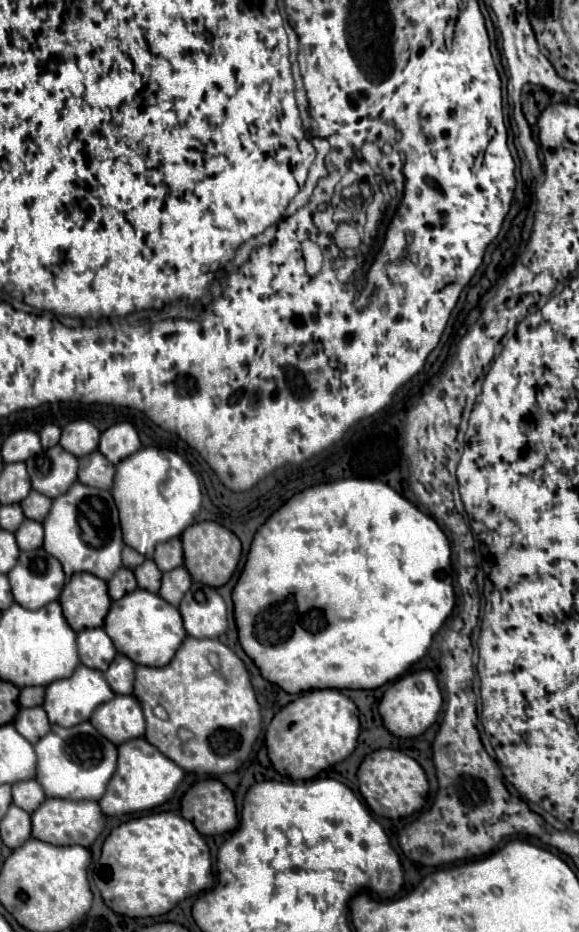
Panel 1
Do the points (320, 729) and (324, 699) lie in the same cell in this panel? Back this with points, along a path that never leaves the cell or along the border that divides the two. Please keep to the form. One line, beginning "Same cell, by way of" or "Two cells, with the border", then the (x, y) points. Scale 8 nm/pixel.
Same cell, by way of (324, 714)

